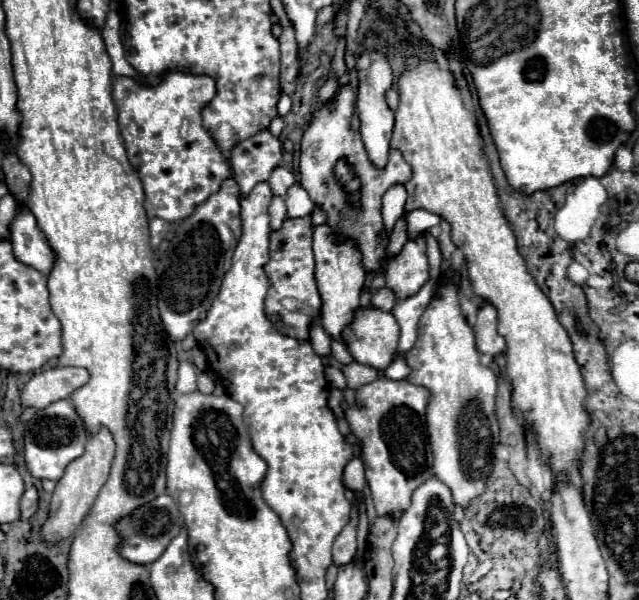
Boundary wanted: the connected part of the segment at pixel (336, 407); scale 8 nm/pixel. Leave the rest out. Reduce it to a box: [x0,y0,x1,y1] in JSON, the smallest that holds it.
[329,388,345,418]

